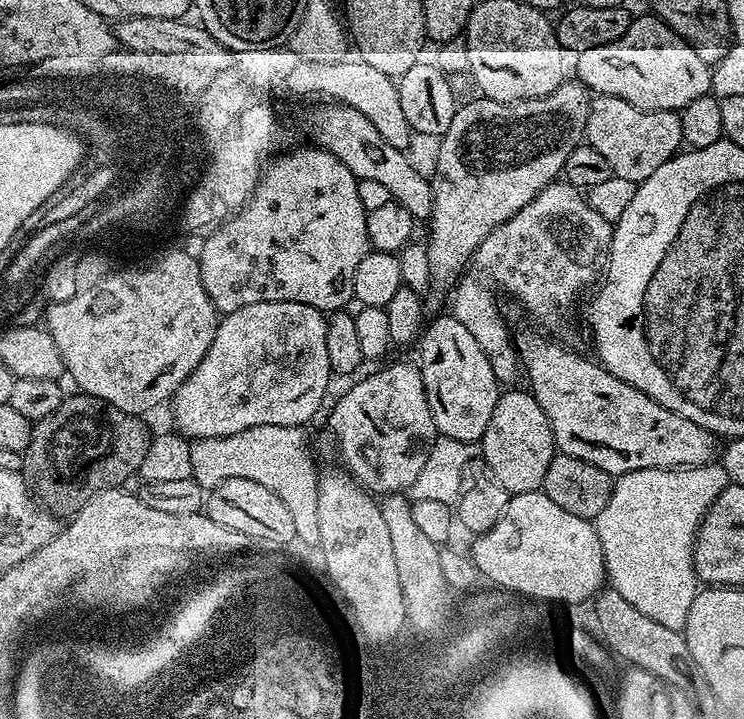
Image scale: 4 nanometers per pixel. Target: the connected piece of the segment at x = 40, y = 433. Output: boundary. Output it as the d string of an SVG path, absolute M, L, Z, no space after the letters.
M75 395L64 398L48 417L35 421L30 446L22 453L23 471L39 503L53 514L61 512L64 518L86 506L94 494L121 487L123 480L135 477L154 437L141 417L118 410L97 396Z

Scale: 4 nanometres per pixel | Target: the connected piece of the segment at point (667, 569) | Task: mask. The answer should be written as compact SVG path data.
M719 462L697 468L634 470L619 477L612 485L610 502L594 521L610 587L647 618L681 631L698 591L692 544L704 516L728 485Z

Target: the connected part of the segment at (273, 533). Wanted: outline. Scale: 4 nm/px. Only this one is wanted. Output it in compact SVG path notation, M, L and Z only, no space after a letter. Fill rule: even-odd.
M226 478L217 488L211 489L206 496L206 514L218 526L226 526L230 530L238 530L238 534L246 534L253 541L265 540L265 545L282 546L278 544L293 543L296 540L294 530L294 517L290 515L290 509L274 490L266 490L266 486L258 486L258 482L250 482L250 478Z

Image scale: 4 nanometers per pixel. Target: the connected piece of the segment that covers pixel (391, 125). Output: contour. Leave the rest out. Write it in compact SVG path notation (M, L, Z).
M345 58L334 62L300 59L284 88L296 96L320 95L325 101L345 104L358 110L358 114L366 114L366 118L374 122L378 134L382 134L382 138L386 138L386 142L390 142L390 146L395 148L407 149L408 143L414 139L412 127L410 122L406 122L406 114L402 111L402 102L398 98L397 81L359 58Z

